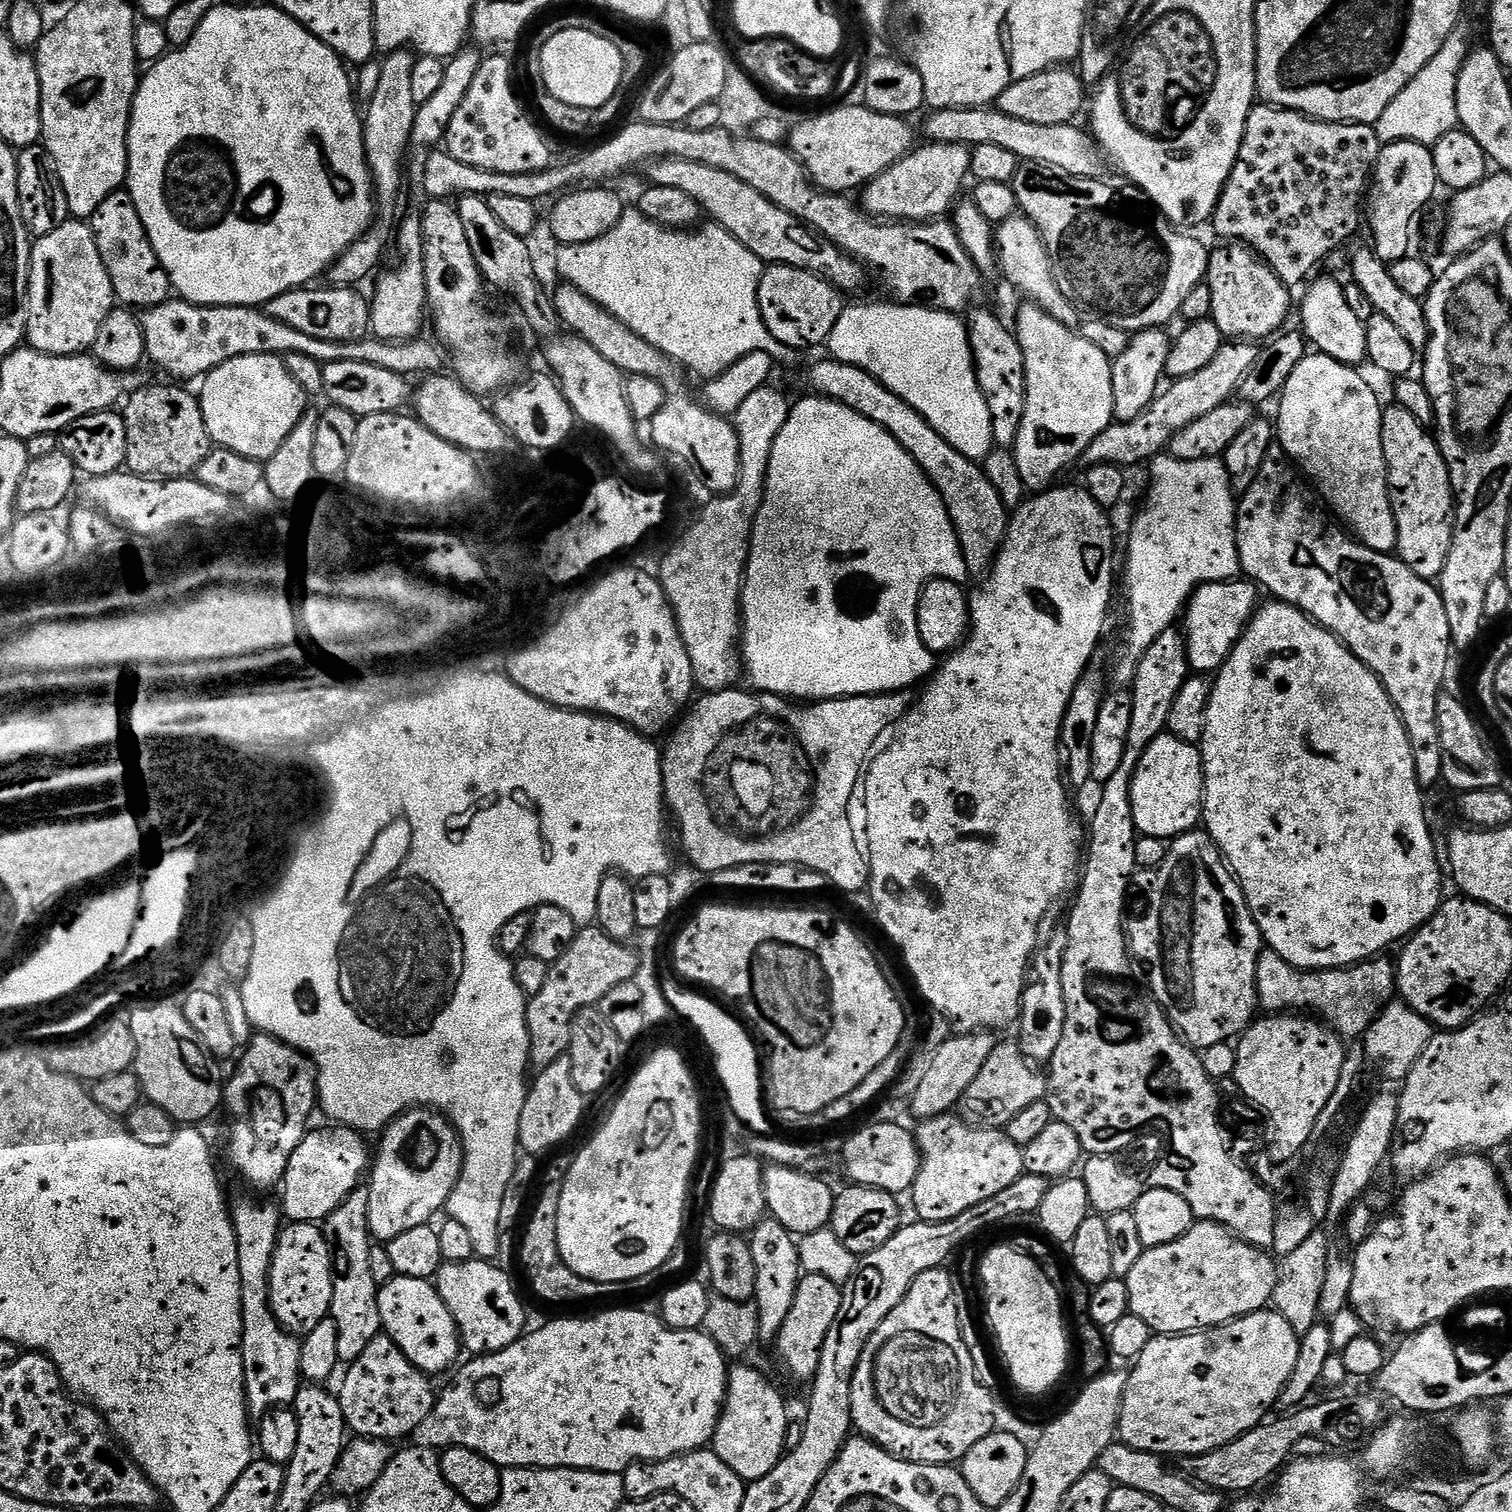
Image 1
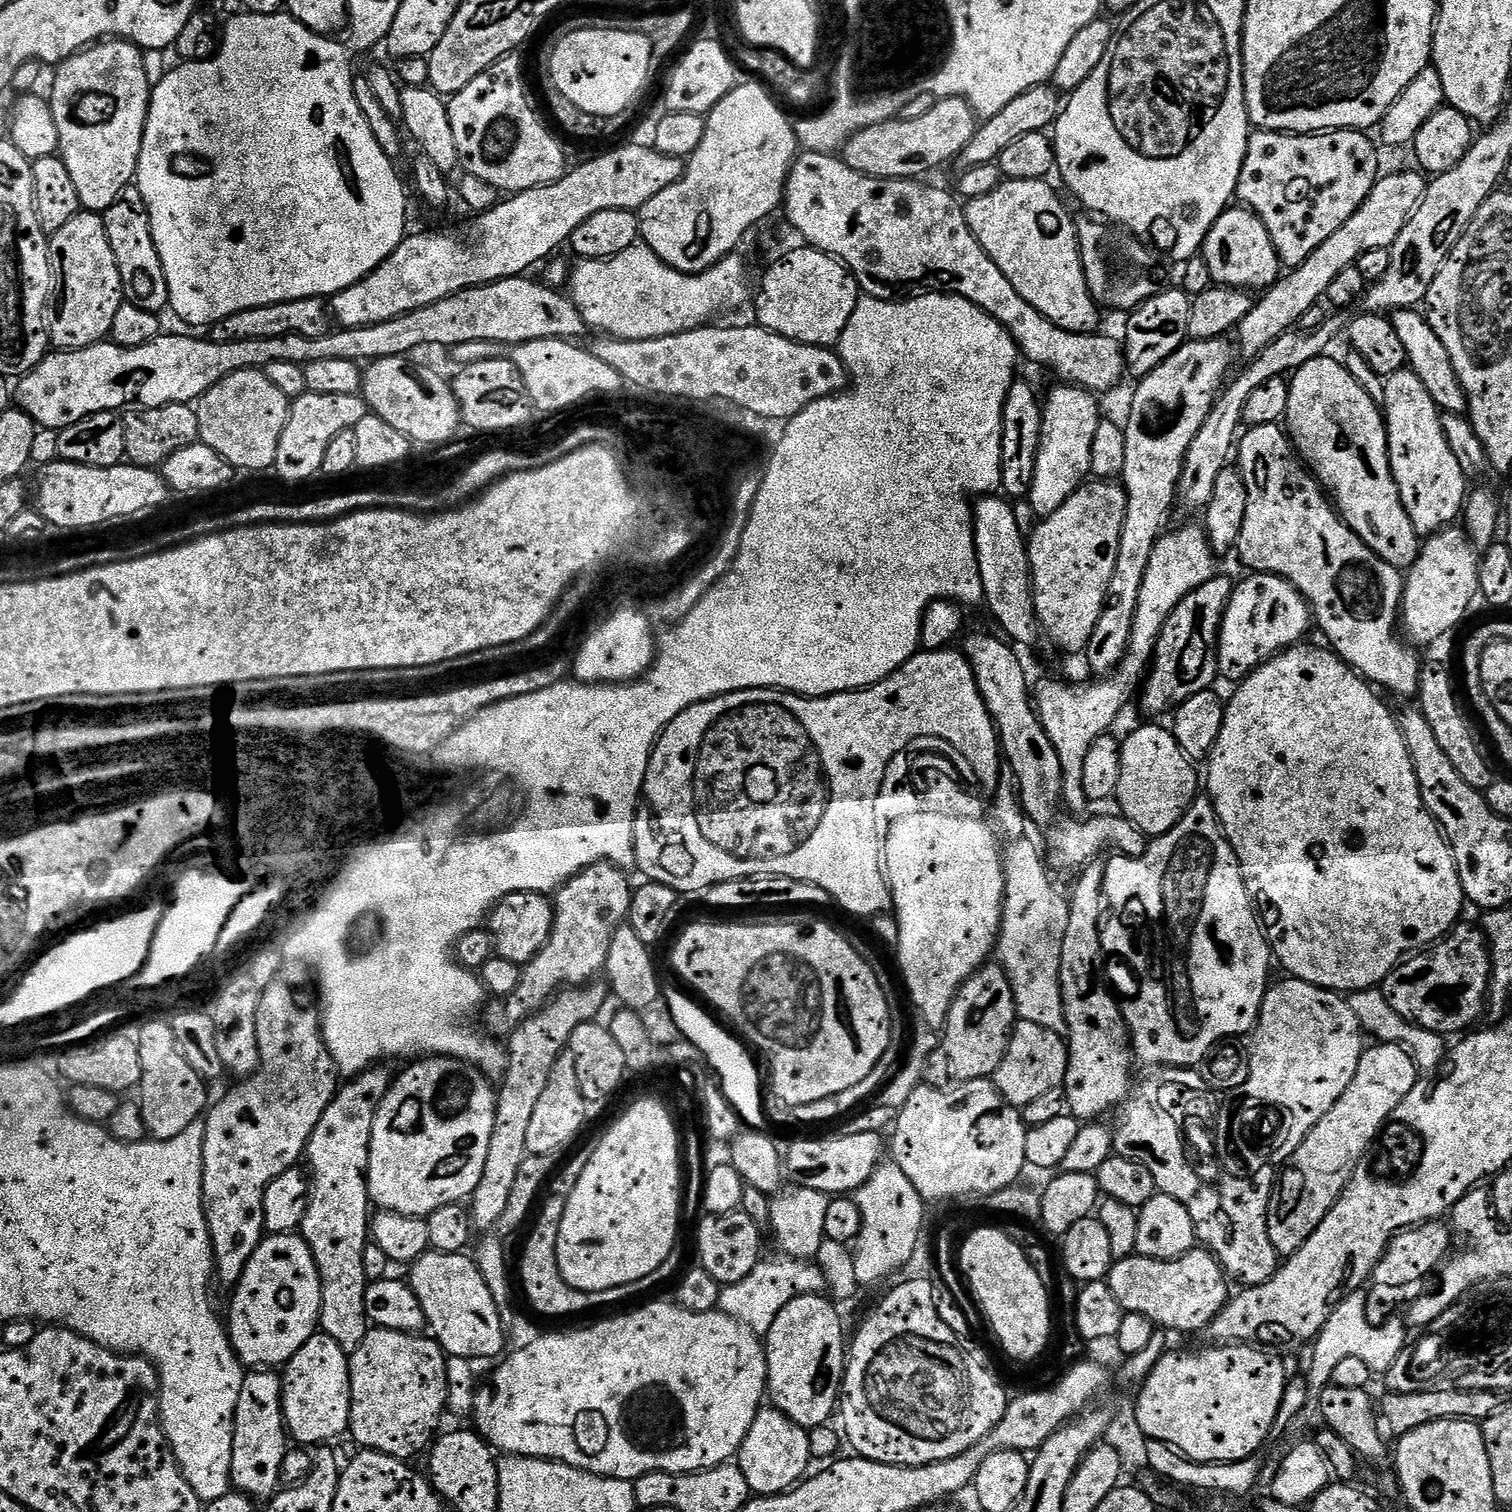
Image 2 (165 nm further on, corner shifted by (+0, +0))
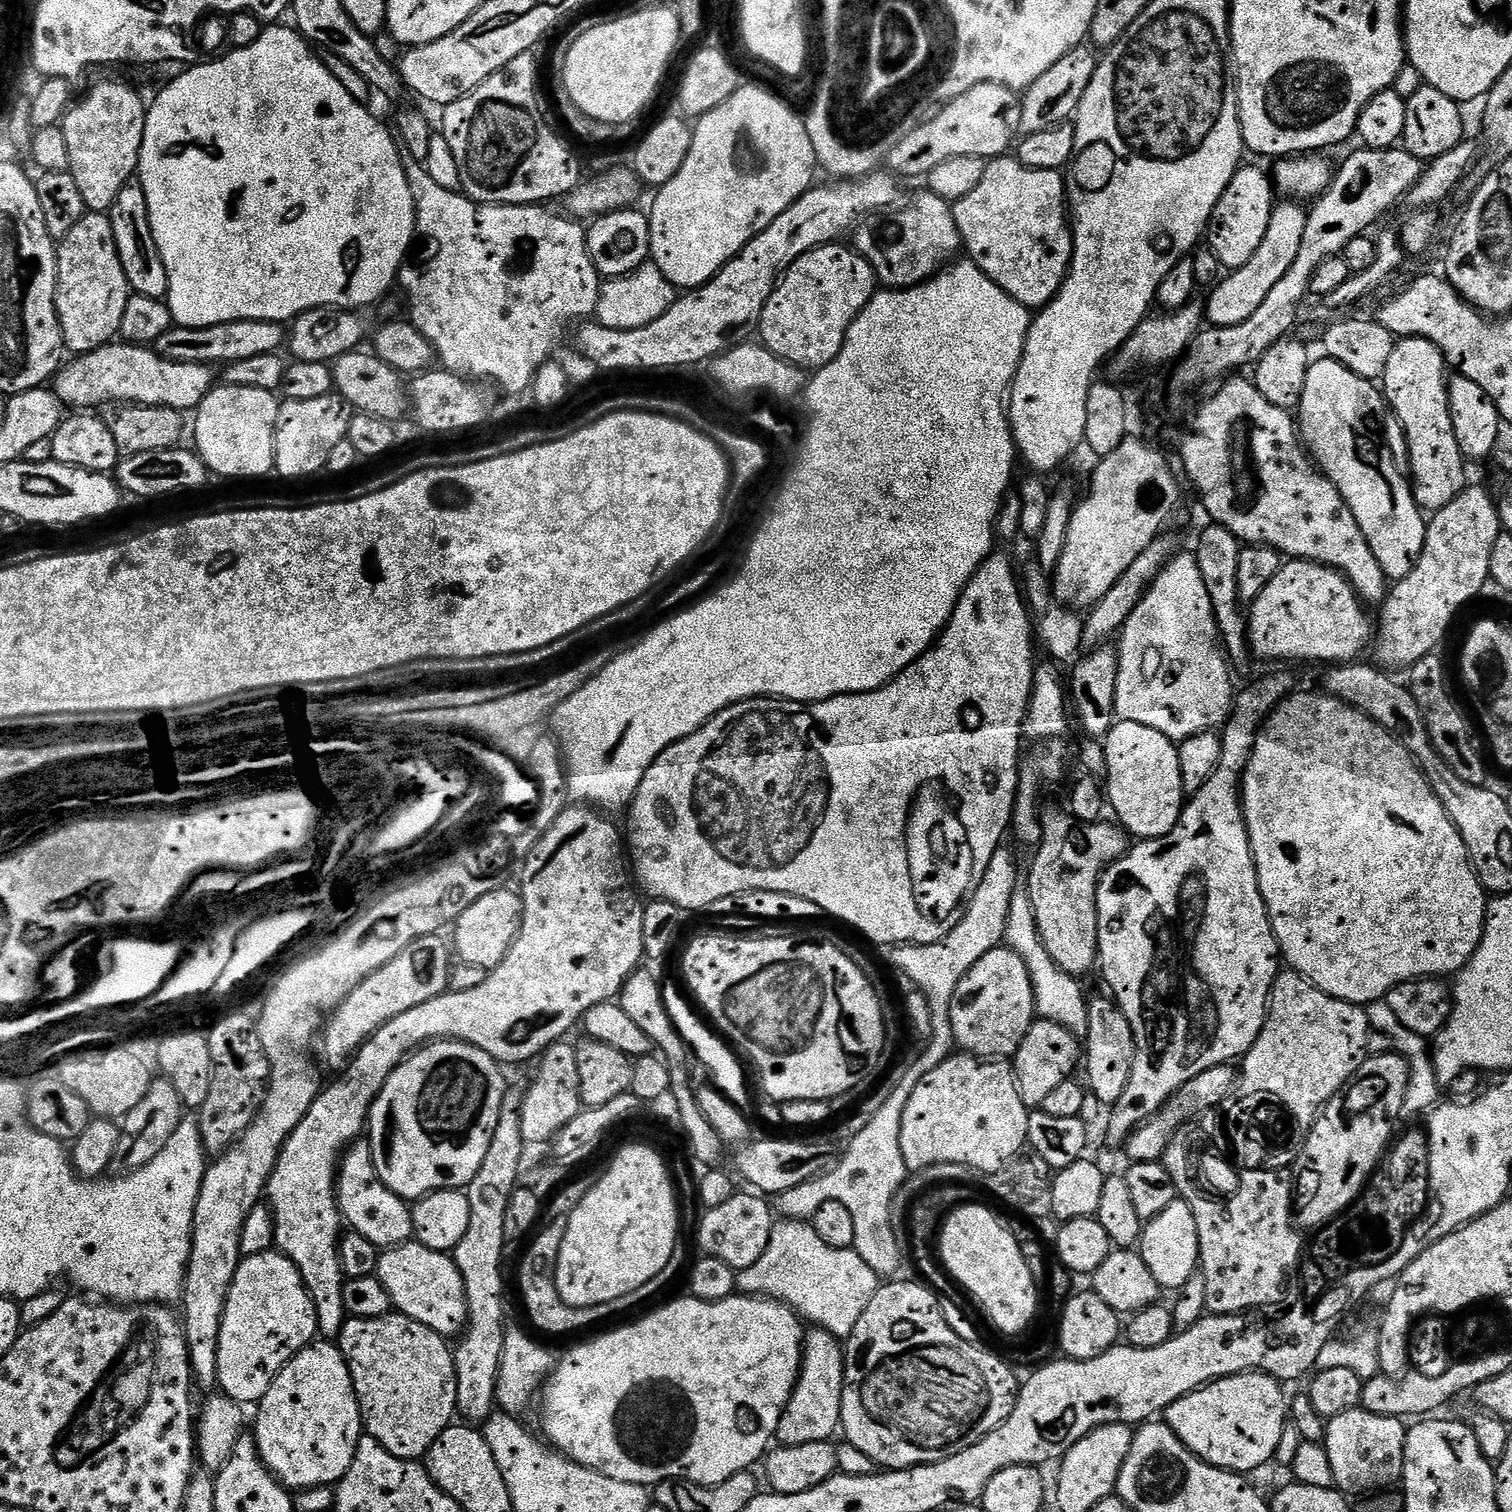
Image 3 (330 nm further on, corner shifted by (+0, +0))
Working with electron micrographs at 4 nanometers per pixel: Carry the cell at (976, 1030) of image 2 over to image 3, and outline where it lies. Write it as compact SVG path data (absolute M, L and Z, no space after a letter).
M1007 946L990 950L961 979L951 1008L956 1048L961 1053L986 1060L1015 1057L1022 1038L1038 1019L1027 962Z

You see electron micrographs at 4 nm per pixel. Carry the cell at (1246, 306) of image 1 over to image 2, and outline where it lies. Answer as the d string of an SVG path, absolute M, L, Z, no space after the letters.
M1229 206L1224 209L1206 234L1202 255L1206 266L1210 266L1213 281L1225 288L1267 290L1282 275L1280 255L1276 253L1270 230L1266 230L1258 214L1243 206Z

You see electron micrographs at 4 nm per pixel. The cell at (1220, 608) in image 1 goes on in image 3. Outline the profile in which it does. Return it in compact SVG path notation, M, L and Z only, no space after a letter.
M1289 559L1287 562L1281 563L1278 574L1274 574L1274 578L1270 578L1270 582L1261 592L1256 595L1256 599L1251 601L1250 615L1248 617L1248 639L1252 641L1252 650L1257 657L1265 656L1268 660L1332 660L1328 662L1352 662L1360 656L1364 651L1369 651L1370 645L1374 640L1374 620L1368 617L1369 609L1365 607L1359 596L1356 595L1355 588L1352 587L1348 577L1336 568L1328 568L1324 564L1315 564L1313 560Z

